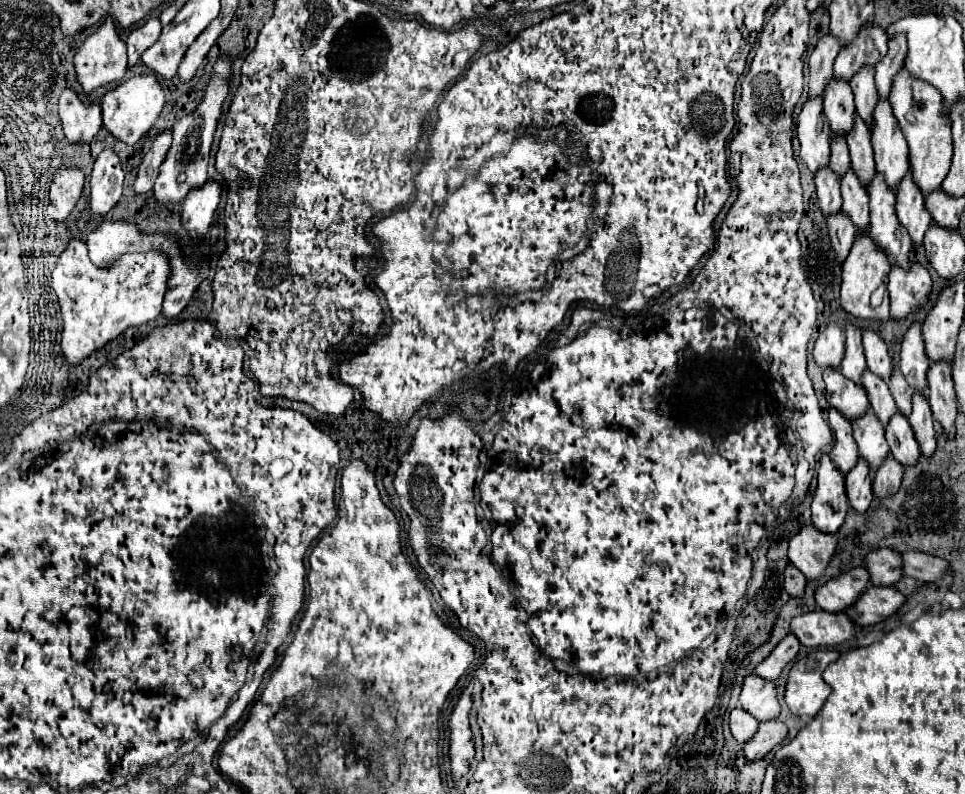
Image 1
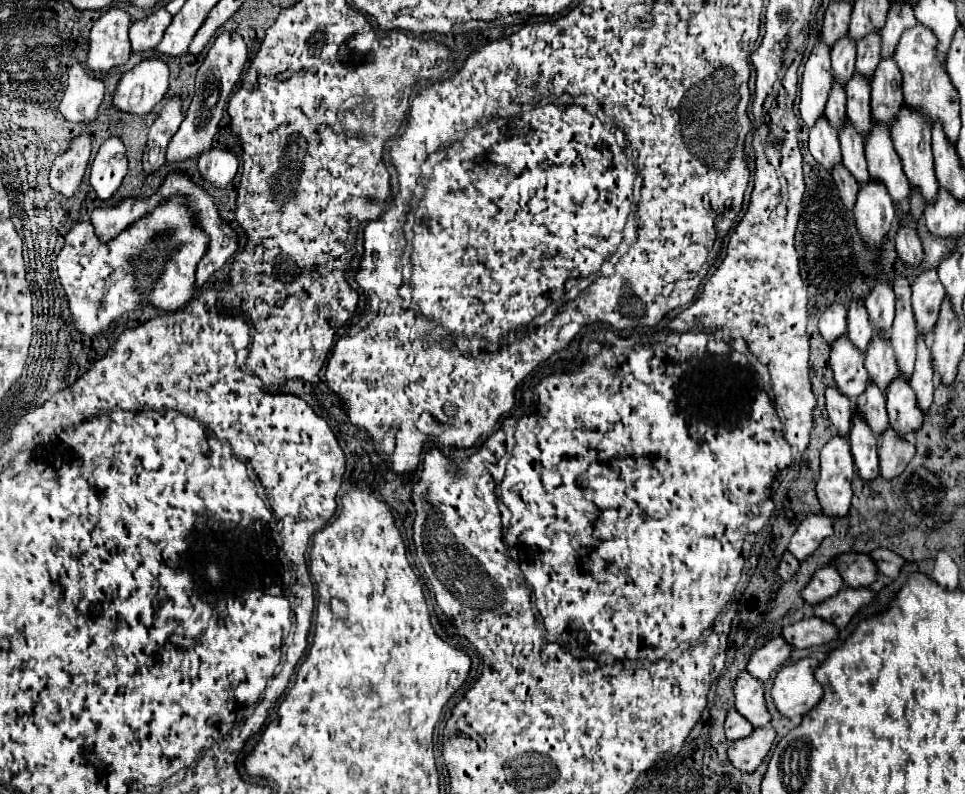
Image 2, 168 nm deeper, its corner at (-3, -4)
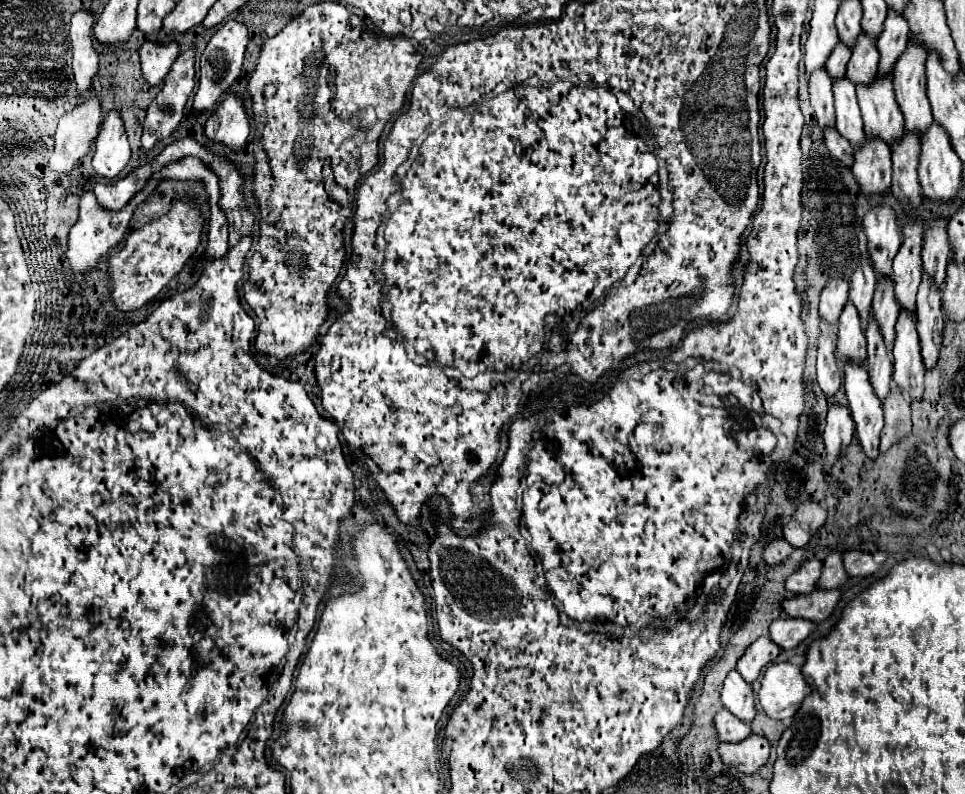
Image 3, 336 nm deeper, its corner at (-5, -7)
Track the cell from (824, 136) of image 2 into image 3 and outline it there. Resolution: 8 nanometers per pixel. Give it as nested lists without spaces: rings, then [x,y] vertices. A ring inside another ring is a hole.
[[[820,69],[810,79],[810,103],[816,113],[818,127],[822,131],[832,129],[836,125],[834,115],[834,95],[832,95],[832,81],[826,73],[826,69]]]

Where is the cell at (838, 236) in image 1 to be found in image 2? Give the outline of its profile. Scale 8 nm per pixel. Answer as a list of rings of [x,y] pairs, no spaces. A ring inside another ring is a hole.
[[[842,162],[834,166],[832,176],[834,176],[834,182],[838,186],[838,192],[840,192],[842,200],[844,200],[844,204],[846,204],[846,208],[852,208],[854,206],[854,198],[858,194],[858,182],[856,182],[856,178],[844,168]]]

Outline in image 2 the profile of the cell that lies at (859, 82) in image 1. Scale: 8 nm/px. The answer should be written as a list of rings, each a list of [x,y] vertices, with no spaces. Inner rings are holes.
[[[870,32],[858,40],[856,70],[860,74],[866,74],[866,78],[874,76],[874,66],[878,66],[880,62],[880,48],[882,48],[882,38],[878,32]]]

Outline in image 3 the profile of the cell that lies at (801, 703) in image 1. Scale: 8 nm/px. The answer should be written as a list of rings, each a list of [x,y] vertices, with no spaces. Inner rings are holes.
[[[774,663],[766,669],[762,677],[762,687],[758,693],[760,705],[772,719],[792,719],[800,709],[804,697],[812,691],[802,677],[802,669],[792,663]]]

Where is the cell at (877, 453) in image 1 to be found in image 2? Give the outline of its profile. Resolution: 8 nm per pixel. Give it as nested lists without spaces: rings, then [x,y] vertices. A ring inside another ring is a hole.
[[[870,380],[866,390],[856,398],[856,406],[858,410],[862,410],[862,416],[866,418],[866,422],[874,426],[874,434],[880,436],[882,430],[890,426],[888,412],[886,412],[886,394],[874,380]]]

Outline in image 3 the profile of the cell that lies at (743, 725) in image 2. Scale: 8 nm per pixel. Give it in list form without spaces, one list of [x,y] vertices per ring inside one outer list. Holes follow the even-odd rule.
[[[722,709],[714,717],[714,725],[718,729],[720,741],[724,741],[724,743],[736,743],[736,741],[740,741],[740,739],[744,739],[744,737],[748,737],[752,733],[750,725],[746,725],[744,721],[740,721],[728,709]]]

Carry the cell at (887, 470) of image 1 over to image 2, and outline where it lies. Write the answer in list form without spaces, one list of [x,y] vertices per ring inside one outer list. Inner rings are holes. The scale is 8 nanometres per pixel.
[[[888,428],[880,436],[880,446],[878,446],[880,474],[884,478],[898,476],[906,468],[906,464],[914,456],[914,452],[916,452],[916,448],[912,442],[908,442],[906,438],[898,436],[892,428]]]

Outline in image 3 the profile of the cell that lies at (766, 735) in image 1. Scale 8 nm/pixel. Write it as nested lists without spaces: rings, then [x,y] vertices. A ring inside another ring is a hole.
[[[752,733],[740,743],[720,743],[718,753],[728,767],[736,767],[746,775],[752,775],[768,761],[770,743],[766,737]]]

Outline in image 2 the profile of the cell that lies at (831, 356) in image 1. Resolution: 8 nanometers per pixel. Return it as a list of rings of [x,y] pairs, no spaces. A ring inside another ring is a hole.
[[[832,302],[826,308],[826,312],[820,316],[818,328],[820,328],[820,334],[824,336],[824,340],[828,344],[832,344],[834,338],[838,338],[842,332],[846,332],[846,314],[848,314],[846,304]]]

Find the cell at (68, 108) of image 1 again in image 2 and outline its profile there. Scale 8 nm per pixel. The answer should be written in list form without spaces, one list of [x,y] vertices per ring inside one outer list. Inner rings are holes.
[[[80,62],[70,68],[68,88],[60,102],[60,112],[68,122],[90,122],[104,98],[104,84],[100,78],[88,74]]]

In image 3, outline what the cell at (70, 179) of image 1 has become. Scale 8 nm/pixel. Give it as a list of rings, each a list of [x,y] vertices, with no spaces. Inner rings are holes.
[[[98,97],[82,101],[74,111],[66,113],[54,133],[54,153],[48,159],[48,167],[54,173],[70,175],[72,169],[80,163],[84,155],[90,153],[90,147],[100,131],[102,115]]]

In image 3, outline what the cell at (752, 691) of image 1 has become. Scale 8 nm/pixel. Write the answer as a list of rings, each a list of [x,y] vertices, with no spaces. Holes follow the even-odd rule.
[[[738,671],[728,673],[722,689],[722,703],[730,713],[740,717],[744,723],[750,723],[756,717],[752,685],[746,683]]]

